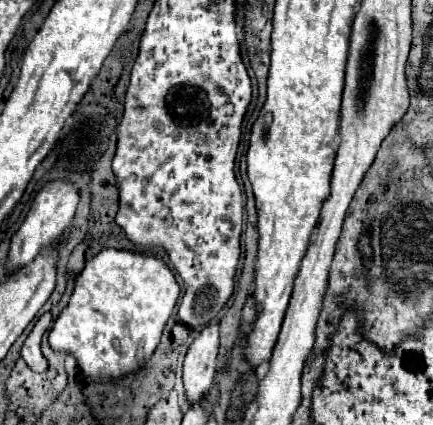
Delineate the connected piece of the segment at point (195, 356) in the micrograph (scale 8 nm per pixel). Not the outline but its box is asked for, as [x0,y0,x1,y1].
[184,324,218,402]

